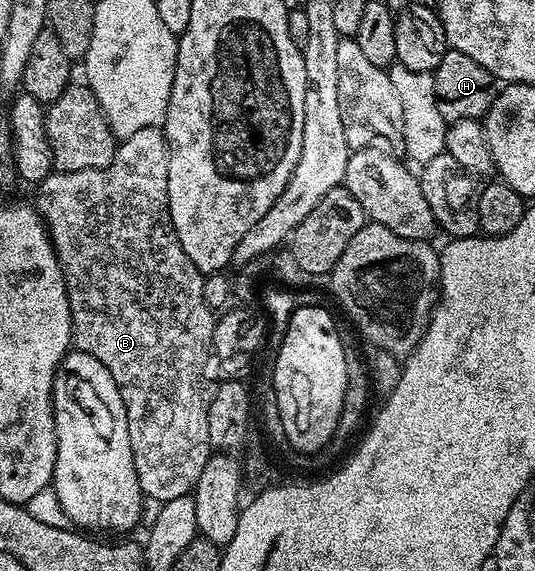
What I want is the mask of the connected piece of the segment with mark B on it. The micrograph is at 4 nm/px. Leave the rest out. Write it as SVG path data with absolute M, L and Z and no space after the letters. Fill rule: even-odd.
M145 127L142 131L134 131L134 135L123 138L116 146L114 159L101 169L87 169L73 173L52 172L35 190L34 208L39 213L44 225L48 228L48 238L56 252L60 270L66 283L70 315L72 316L72 339L75 348L86 355L94 355L110 375L114 375L114 383L118 383L118 391L122 395L122 403L126 407L126 419L130 431L130 447L134 459L134 471L138 475L140 492L145 498L163 503L170 499L187 497L193 492L202 469L208 458L214 453L210 443L210 427L208 426L208 403L206 393L200 390L200 372L204 369L204 360L209 360L212 347L212 336L216 326L214 310L206 305L202 287L205 274L200 272L194 263L190 263L190 255L182 251L182 243L176 234L176 228L168 206L168 176L170 175L170 159L168 158L168 140L164 138L163 128Z

